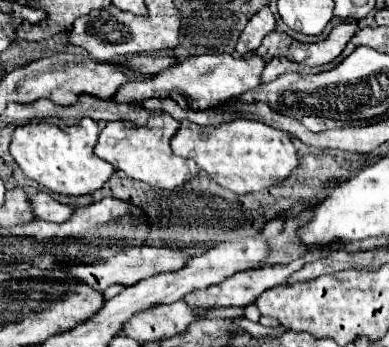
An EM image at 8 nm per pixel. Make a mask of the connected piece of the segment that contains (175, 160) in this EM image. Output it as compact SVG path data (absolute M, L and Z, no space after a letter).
M158 113L152 115L146 127L136 127L130 121L110 121L102 129L98 143L94 147L94 153L108 161L114 169L124 171L128 177L142 181L150 187L158 189L176 189L182 187L186 181L198 175L198 165L190 159L176 157L170 149L170 139L176 135L180 123L168 115L168 113Z

